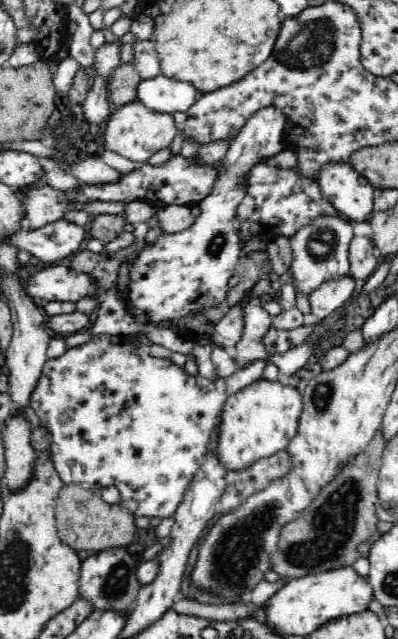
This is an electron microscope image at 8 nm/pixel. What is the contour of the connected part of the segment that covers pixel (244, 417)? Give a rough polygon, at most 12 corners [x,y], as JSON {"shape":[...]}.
{"shape":[[260,377],[227,397],[218,457],[237,471],[287,449],[294,384]]}

